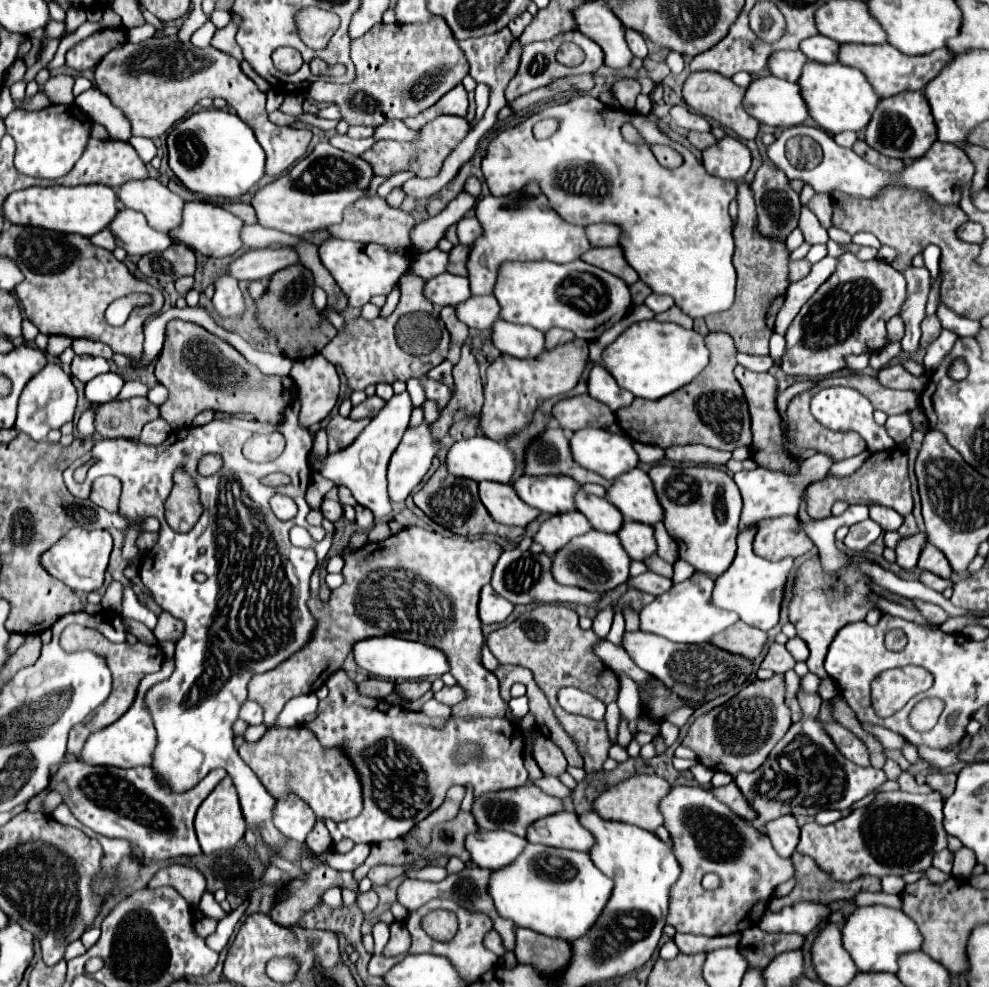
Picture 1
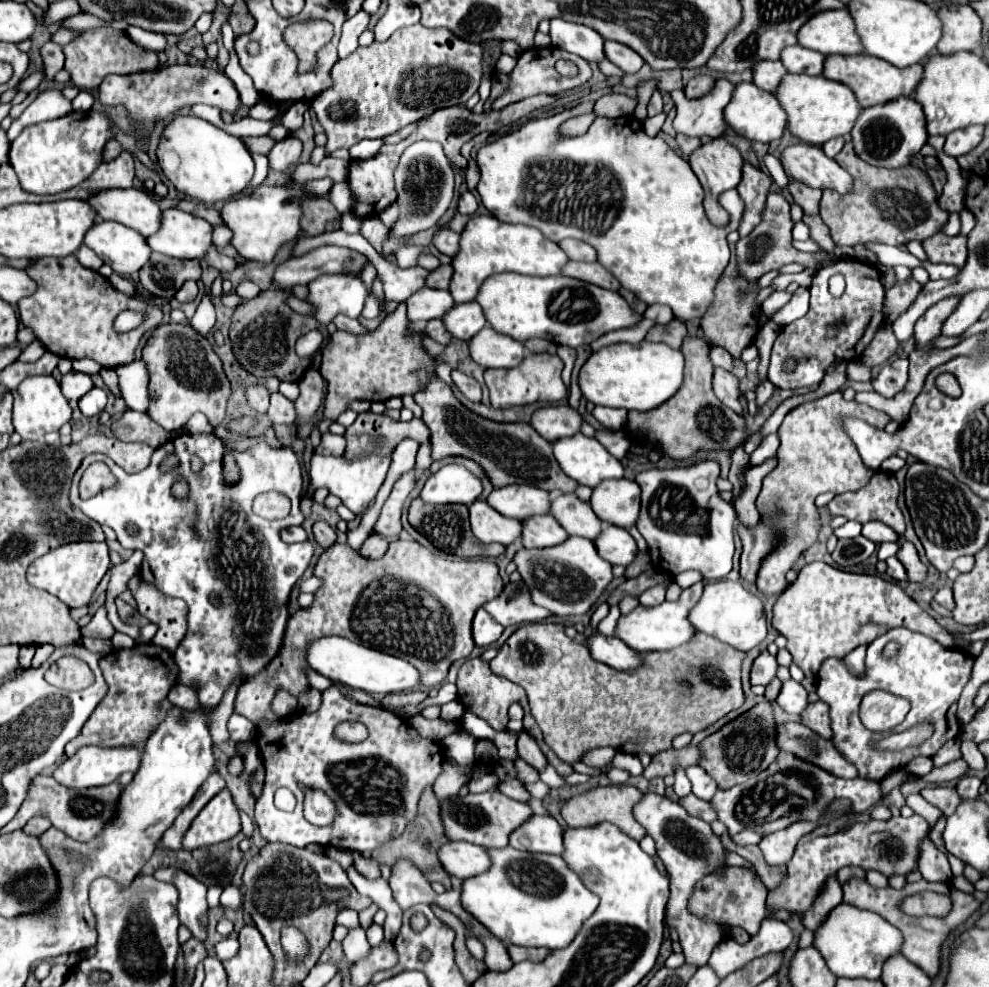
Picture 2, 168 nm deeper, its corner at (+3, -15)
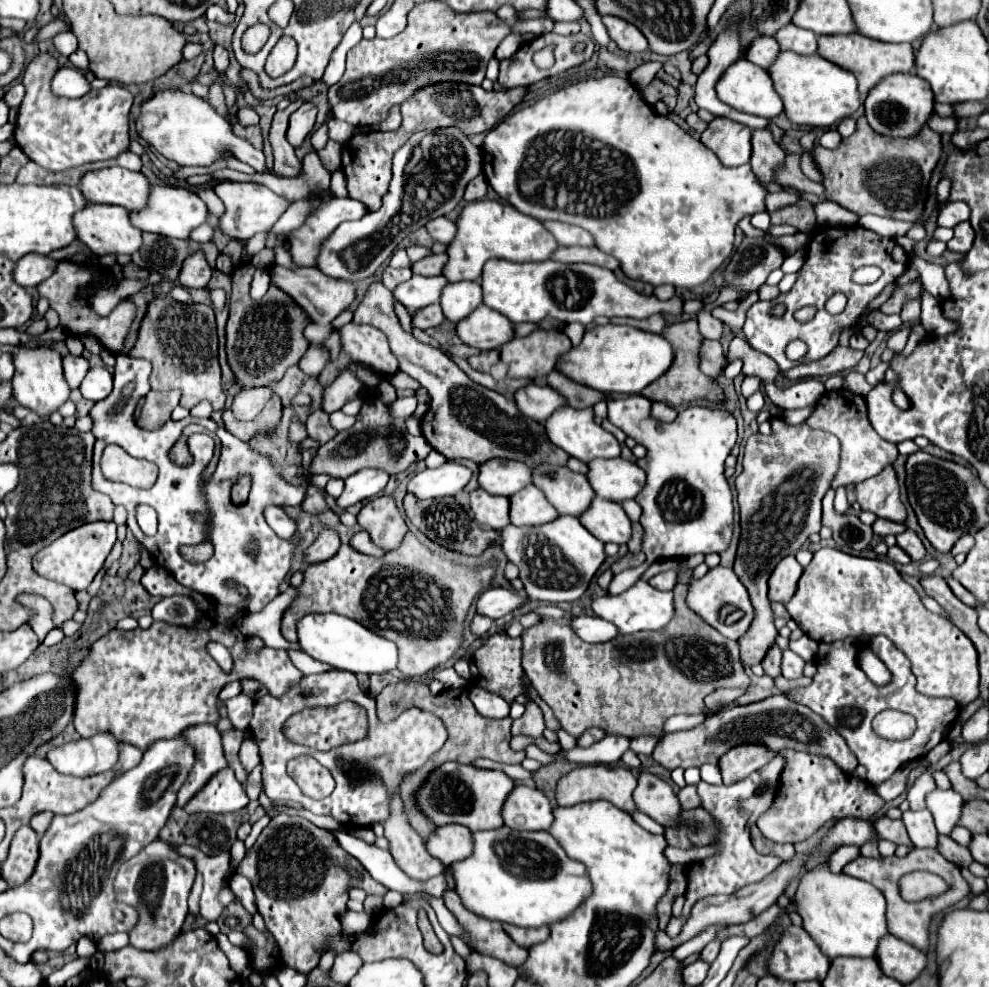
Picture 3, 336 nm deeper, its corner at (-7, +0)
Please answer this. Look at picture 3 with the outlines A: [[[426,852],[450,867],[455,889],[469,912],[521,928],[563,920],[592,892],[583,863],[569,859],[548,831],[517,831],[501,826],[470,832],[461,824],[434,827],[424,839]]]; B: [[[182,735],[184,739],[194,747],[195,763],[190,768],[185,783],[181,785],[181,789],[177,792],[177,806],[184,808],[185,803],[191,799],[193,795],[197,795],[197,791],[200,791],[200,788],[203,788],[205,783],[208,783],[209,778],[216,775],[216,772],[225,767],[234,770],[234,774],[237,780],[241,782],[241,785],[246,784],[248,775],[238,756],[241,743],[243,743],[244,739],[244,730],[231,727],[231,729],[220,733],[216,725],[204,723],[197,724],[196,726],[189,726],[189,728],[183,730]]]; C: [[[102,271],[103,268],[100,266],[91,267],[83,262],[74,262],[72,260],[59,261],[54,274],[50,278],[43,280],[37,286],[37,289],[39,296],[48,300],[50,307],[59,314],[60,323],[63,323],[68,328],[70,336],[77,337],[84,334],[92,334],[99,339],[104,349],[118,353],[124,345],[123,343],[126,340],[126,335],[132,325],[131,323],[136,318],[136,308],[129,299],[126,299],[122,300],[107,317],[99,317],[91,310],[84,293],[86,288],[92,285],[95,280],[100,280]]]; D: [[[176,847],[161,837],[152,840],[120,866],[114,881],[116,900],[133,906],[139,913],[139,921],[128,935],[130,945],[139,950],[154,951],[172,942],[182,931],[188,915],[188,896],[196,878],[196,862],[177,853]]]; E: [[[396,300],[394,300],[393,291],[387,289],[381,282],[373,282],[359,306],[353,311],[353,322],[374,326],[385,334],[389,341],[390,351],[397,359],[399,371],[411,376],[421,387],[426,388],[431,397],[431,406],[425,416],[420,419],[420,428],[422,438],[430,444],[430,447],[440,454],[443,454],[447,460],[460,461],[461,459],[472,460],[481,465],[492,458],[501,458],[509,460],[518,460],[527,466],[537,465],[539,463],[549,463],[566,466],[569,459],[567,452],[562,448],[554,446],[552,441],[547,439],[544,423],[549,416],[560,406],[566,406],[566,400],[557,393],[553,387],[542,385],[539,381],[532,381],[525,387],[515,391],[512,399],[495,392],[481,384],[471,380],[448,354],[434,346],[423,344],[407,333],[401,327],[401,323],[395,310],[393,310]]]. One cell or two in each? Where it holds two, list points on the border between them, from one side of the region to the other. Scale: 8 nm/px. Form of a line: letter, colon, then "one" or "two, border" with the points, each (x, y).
A: two, border (472, 833), (471, 850), (462, 859), (455, 861), (449, 866)
B: two, border (221, 733), (222, 751), (228, 766)
C: one
D: one
E: two, border (512, 398), (517, 409), (523, 415), (543, 425)

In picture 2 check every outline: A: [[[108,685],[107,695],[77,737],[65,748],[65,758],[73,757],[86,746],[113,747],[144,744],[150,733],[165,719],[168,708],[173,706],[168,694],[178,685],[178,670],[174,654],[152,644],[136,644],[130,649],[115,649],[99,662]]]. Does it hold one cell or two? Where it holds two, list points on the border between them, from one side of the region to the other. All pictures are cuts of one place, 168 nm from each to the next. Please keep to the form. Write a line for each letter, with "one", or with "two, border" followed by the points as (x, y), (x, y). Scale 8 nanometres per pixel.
A: one

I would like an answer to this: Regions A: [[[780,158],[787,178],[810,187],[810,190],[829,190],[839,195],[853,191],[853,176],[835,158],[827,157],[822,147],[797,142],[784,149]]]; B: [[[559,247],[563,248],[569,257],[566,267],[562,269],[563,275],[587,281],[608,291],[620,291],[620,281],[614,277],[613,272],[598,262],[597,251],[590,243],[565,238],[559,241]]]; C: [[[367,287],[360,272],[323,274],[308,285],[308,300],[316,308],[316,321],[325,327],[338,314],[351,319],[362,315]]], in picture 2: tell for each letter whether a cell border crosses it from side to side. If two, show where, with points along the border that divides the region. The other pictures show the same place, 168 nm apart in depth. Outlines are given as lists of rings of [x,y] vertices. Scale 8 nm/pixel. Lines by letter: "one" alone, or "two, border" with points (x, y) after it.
A: one
B: two, border (569, 260), (583, 261), (597, 261)
C: one

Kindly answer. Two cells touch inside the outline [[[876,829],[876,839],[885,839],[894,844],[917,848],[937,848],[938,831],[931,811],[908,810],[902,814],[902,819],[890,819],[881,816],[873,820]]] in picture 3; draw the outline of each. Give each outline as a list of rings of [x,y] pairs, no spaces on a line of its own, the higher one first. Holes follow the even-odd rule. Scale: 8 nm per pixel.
[[[909,809],[902,814],[902,820],[915,847],[937,848],[938,831],[930,810],[913,811]]]
[[[884,815],[874,819],[872,826],[876,829],[876,839],[889,840],[898,846],[911,846],[912,849],[915,847],[902,819],[890,819]]]

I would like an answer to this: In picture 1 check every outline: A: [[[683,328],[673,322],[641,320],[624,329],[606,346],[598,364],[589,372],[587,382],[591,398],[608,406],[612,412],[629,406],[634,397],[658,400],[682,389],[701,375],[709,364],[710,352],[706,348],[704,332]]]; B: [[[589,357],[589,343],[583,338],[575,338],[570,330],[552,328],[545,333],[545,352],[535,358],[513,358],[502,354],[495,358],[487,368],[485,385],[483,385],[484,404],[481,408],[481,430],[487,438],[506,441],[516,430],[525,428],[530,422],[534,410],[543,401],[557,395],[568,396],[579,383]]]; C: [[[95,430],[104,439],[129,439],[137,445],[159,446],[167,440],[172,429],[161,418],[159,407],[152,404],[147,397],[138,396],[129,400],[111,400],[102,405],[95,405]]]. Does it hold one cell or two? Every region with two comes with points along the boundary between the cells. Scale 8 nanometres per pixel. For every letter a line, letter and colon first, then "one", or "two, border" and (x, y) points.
A: two, border (599, 362), (619, 387), (626, 389), (635, 396)
B: two, border (574, 336), (568, 342), (545, 349)
C: two, border (160, 417), (151, 419), (136, 436), (128, 438)

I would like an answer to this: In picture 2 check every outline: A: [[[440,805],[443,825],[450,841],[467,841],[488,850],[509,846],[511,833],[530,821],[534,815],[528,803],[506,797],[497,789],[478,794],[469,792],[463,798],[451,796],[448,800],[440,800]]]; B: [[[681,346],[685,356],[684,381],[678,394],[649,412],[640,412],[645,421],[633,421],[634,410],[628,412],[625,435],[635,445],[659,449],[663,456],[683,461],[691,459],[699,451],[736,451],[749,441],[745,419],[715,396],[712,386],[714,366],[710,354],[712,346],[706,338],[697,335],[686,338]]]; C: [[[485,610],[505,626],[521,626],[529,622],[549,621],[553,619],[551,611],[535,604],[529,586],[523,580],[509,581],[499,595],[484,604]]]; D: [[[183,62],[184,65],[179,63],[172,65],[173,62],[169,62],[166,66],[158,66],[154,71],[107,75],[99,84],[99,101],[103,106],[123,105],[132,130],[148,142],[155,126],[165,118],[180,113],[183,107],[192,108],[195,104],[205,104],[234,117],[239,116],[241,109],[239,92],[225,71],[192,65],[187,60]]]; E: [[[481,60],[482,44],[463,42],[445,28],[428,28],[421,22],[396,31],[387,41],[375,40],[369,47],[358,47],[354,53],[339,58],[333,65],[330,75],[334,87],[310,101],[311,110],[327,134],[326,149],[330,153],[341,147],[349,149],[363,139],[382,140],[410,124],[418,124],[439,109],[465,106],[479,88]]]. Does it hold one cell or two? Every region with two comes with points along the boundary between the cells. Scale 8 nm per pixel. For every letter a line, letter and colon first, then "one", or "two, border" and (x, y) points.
A: one
B: one
C: one
D: one
E: one

